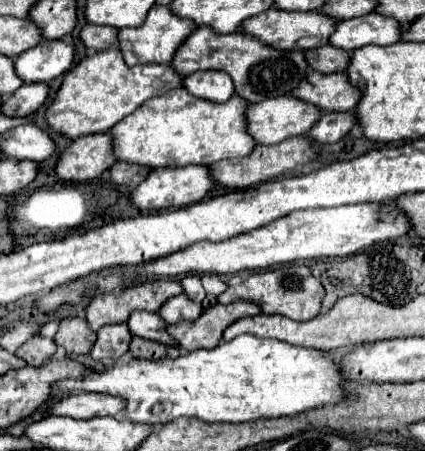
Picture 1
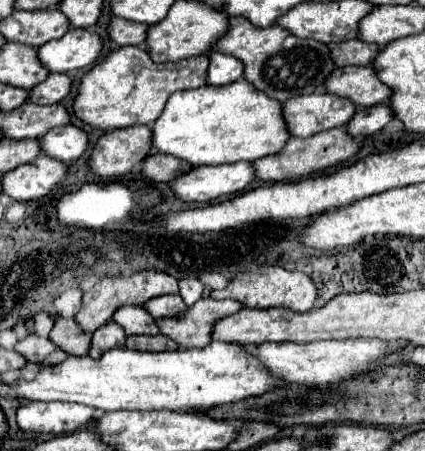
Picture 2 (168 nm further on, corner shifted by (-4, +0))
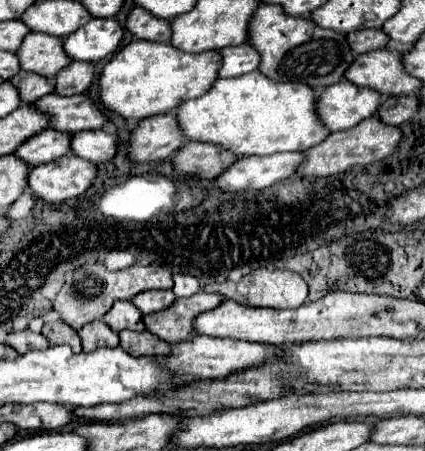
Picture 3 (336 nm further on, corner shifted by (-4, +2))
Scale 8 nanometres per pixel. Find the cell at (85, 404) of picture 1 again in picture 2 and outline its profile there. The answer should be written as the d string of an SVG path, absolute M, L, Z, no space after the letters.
M30 402L16 410L16 422L22 430L48 432L48 434L70 434L80 430L92 420L94 408L82 404L64 404L64 402Z

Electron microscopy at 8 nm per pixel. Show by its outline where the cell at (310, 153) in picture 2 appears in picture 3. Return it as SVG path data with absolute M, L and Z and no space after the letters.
M370 116L370 118L362 120L360 124L356 124L354 128L348 128L342 132L332 132L320 144L304 150L302 152L304 160L296 168L296 174L300 174L300 176L332 176L332 174L346 172L352 166L368 166L368 164L380 162L382 158L392 154L392 150L400 142L400 138L402 138L400 128L386 126L378 120L378 116Z

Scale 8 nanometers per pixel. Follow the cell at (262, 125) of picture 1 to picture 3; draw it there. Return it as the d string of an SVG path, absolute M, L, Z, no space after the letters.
M340 80L318 94L316 114L330 132L348 130L360 120L376 114L380 100L382 96L378 92Z

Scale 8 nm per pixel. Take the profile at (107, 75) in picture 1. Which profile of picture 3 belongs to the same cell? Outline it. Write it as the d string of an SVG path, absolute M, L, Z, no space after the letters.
M134 40L120 48L102 68L98 76L100 102L106 110L116 112L126 120L142 120L148 116L166 114L172 112L180 100L198 98L210 90L218 74L218 64L218 52L184 54L170 44Z

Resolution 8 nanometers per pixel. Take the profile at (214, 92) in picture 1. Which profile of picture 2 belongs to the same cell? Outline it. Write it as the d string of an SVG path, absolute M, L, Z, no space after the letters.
M210 54L210 68L208 68L208 84L210 86L224 86L238 78L242 78L244 66L238 62L238 58L232 58L230 54Z

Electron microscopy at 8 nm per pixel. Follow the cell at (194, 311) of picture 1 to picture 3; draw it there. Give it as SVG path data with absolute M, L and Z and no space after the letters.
M148 290L148 292L140 292L138 296L132 298L132 302L136 304L136 308L142 314L152 314L152 312L160 312L168 306L172 306L176 300L172 290Z

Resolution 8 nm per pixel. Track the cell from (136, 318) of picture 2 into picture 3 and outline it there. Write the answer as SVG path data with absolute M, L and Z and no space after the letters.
M128 300L114 302L114 306L106 312L104 322L116 332L120 332L120 330L138 330L138 332L142 332L146 328L144 322L142 322L142 312Z

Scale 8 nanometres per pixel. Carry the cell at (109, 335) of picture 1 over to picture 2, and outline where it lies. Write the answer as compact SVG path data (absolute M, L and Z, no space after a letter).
M108 322L104 326L100 326L94 334L92 334L92 346L90 346L90 352L88 356L90 358L100 358L106 350L118 346L122 348L126 342L126 334L124 330L116 324L116 322Z

